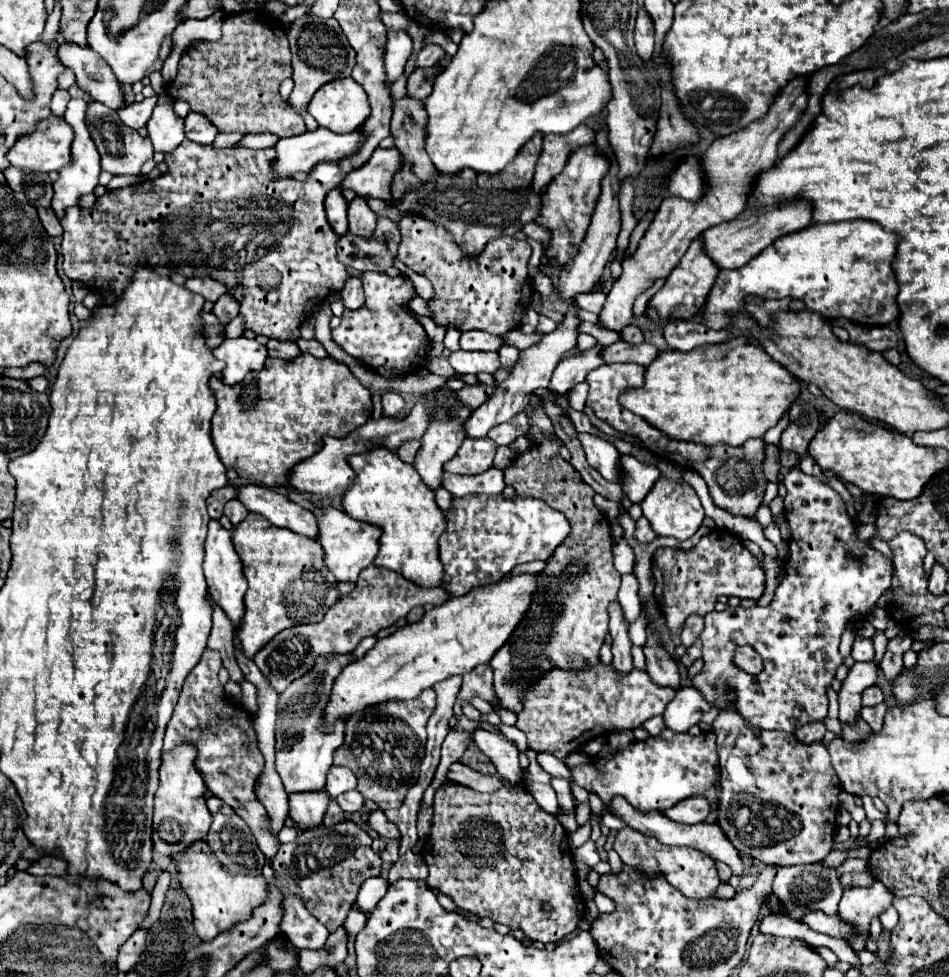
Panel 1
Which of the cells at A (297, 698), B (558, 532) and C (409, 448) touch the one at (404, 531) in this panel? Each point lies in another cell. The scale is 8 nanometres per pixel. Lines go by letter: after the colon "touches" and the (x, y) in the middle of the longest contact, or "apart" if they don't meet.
A: apart
B: touches (438, 548)
C: touches (402, 459)

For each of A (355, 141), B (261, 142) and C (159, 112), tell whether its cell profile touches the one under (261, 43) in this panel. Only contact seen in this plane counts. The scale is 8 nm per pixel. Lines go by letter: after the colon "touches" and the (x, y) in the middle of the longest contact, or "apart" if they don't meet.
A: touches (292, 135)
B: touches (263, 132)
C: touches (170, 95)

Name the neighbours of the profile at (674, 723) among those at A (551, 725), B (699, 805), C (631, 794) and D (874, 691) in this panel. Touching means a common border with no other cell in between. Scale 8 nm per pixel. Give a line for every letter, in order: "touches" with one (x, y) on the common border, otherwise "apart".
A: touches (671, 700)
B: apart
C: touches (675, 730)
D: apart

